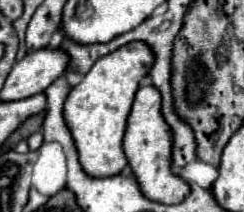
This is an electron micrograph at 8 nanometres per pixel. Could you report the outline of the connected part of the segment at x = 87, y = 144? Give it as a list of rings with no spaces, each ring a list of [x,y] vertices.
[[[131,43],[97,59],[95,65],[83,75],[81,83],[69,91],[63,103],[63,119],[75,141],[79,163],[87,175],[113,177],[127,171],[129,163],[125,163],[125,153],[121,151],[125,115],[129,115],[133,91],[137,91],[139,81],[149,73],[151,65],[153,51],[149,51],[145,43]]]

